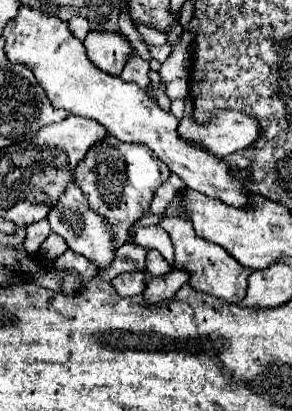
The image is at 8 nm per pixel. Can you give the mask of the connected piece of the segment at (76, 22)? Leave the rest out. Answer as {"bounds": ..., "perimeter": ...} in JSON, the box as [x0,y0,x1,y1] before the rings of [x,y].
{"bounds":[69,18,89,40],"perimeter":[[[71,18],[69,22],[69,30],[75,34],[75,38],[79,38],[79,40],[83,40],[87,34],[89,34],[89,22],[85,20],[85,18]]]}

